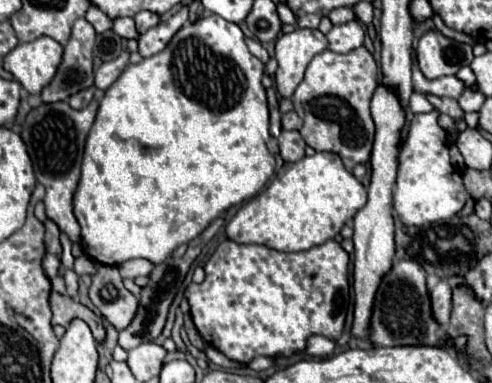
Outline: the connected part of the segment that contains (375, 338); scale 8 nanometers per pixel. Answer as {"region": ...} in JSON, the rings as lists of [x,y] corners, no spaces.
{"region":[[[393,261],[393,267],[389,273],[379,283],[379,289],[375,293],[373,301],[373,311],[369,319],[369,341],[373,347],[407,347],[407,345],[431,345],[431,347],[447,347],[461,357],[461,361],[469,367],[469,357],[467,357],[467,335],[459,337],[447,337],[445,333],[441,335],[441,325],[433,319],[431,303],[429,303],[429,293],[425,285],[425,269],[417,261]]]}

